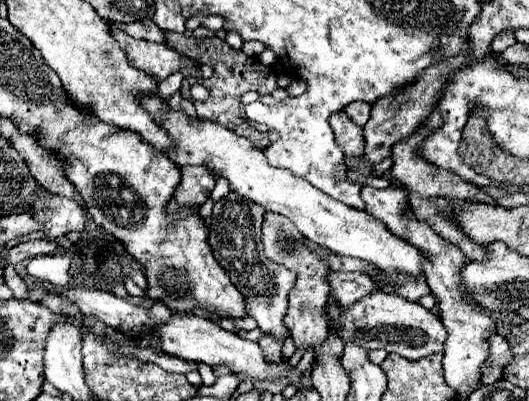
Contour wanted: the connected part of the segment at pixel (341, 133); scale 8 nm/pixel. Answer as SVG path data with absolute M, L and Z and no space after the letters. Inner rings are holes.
M344 111L332 113L330 125L336 135L336 143L342 147L346 157L360 157L364 153L364 137L362 127L350 121L350 117Z

